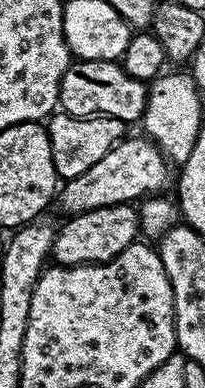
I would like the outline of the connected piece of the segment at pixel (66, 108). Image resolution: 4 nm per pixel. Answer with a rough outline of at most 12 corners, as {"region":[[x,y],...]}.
{"region":[[72,60],[59,109],[139,123],[148,86],[119,61]]}

